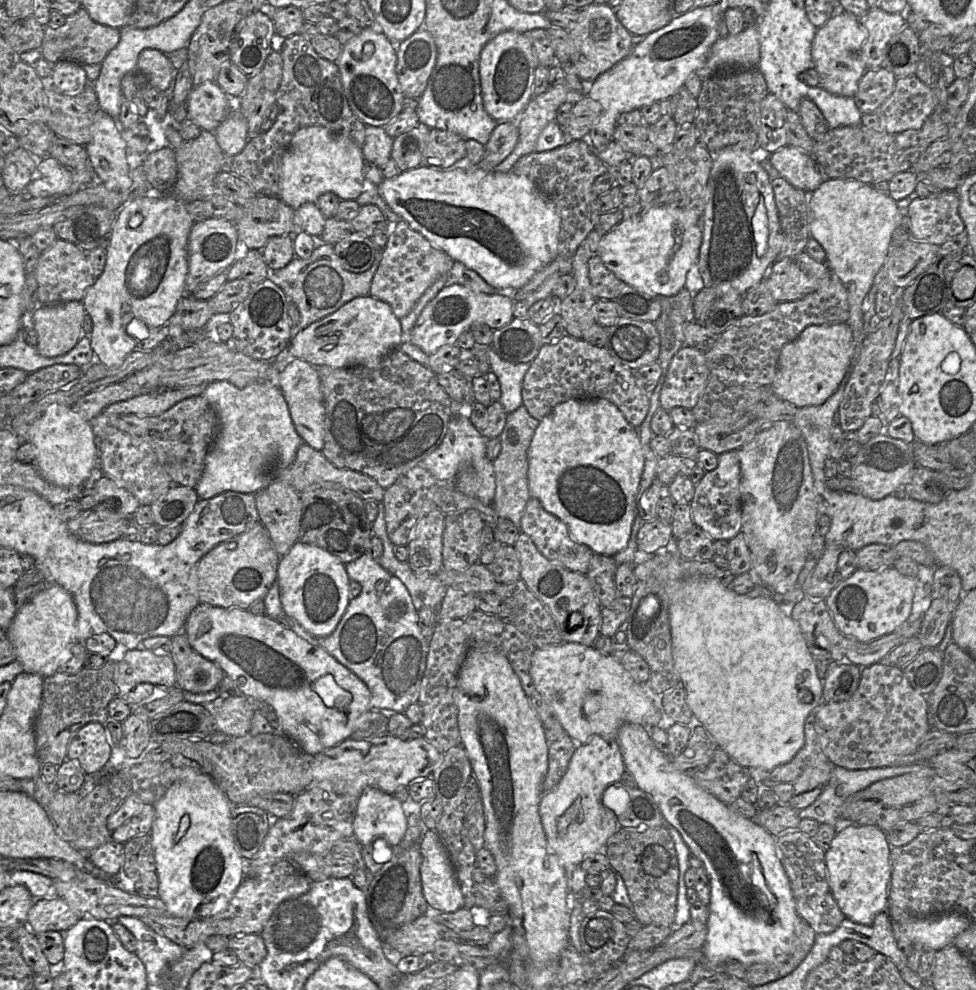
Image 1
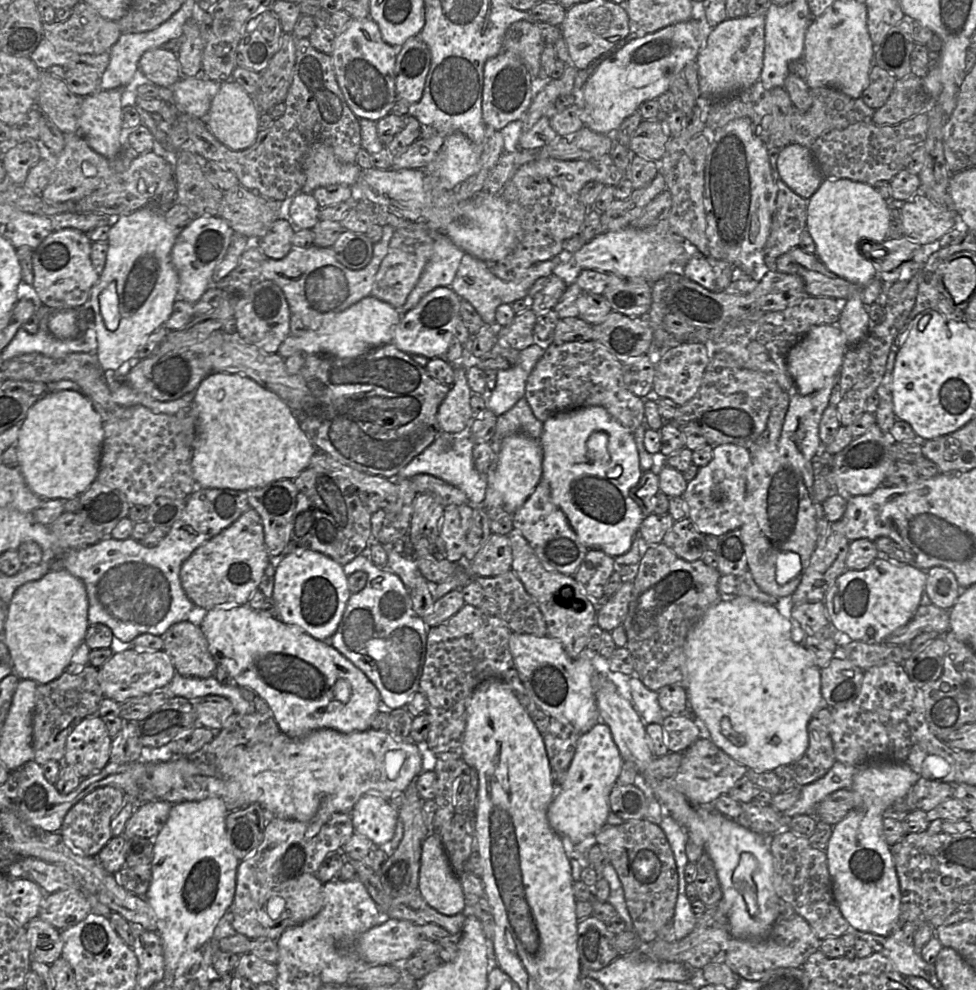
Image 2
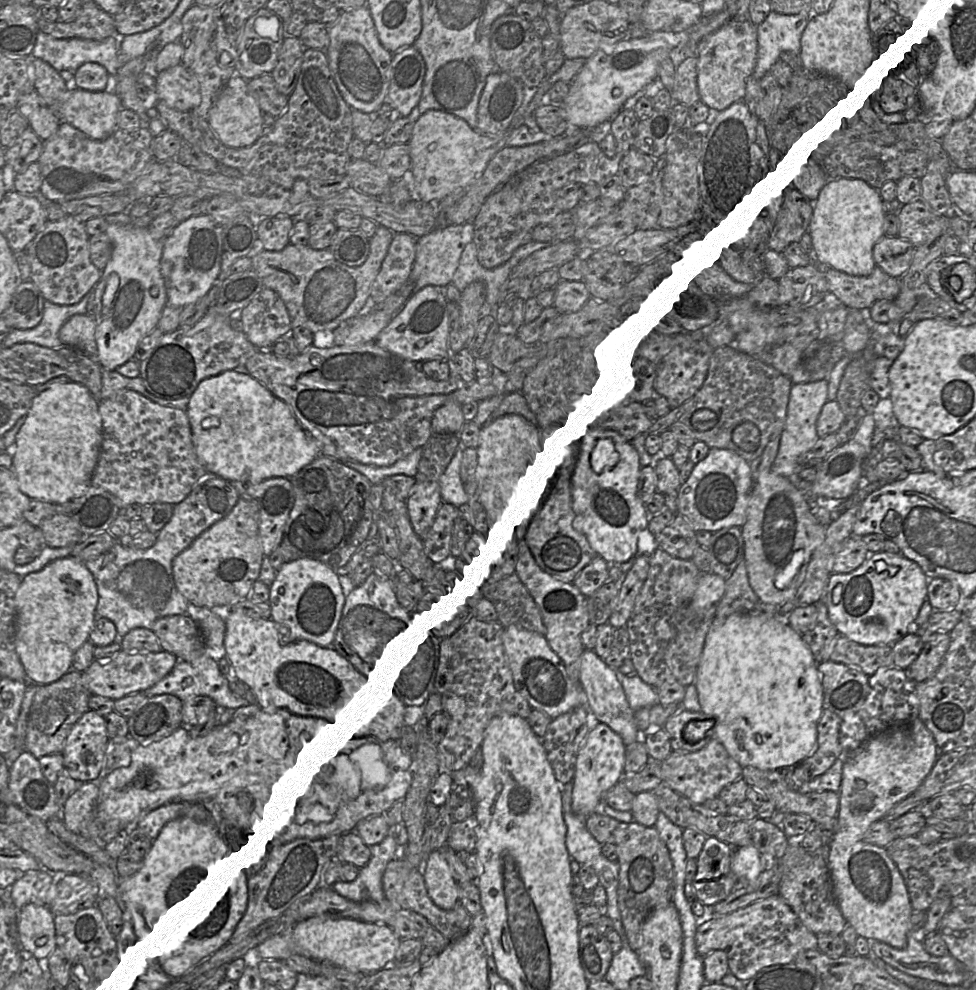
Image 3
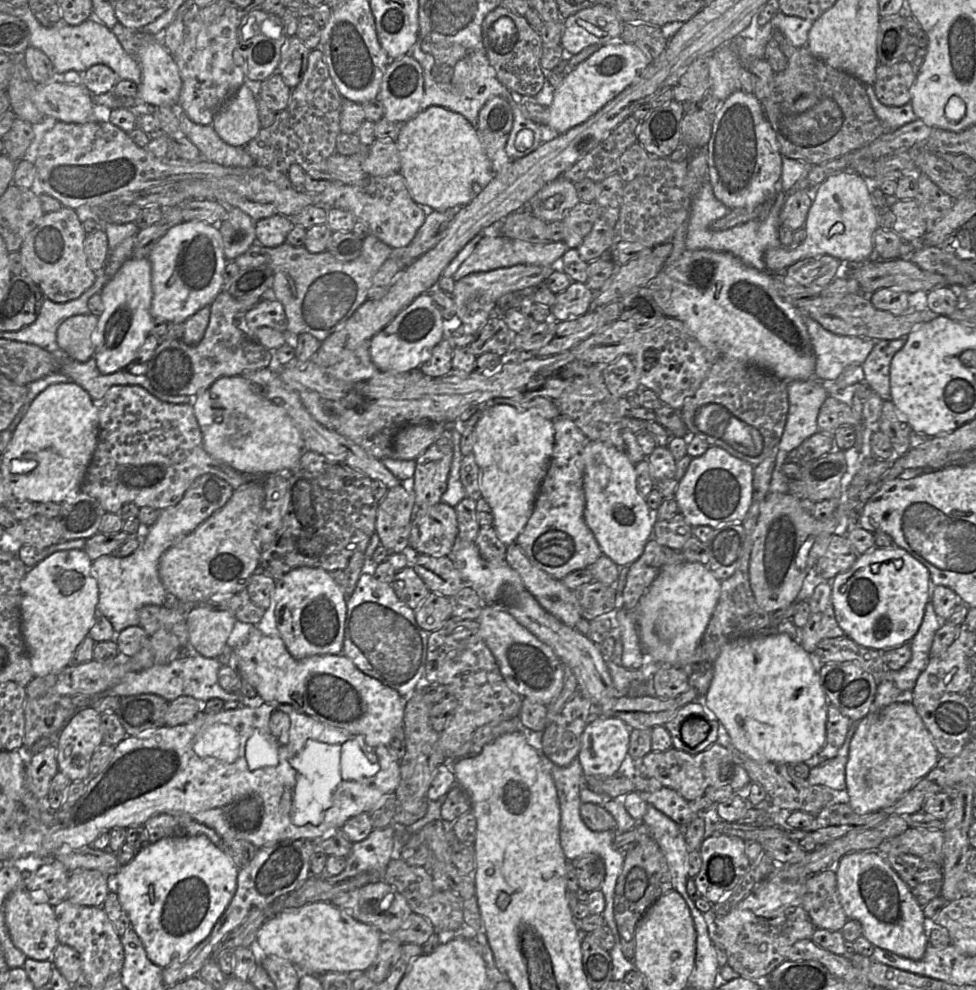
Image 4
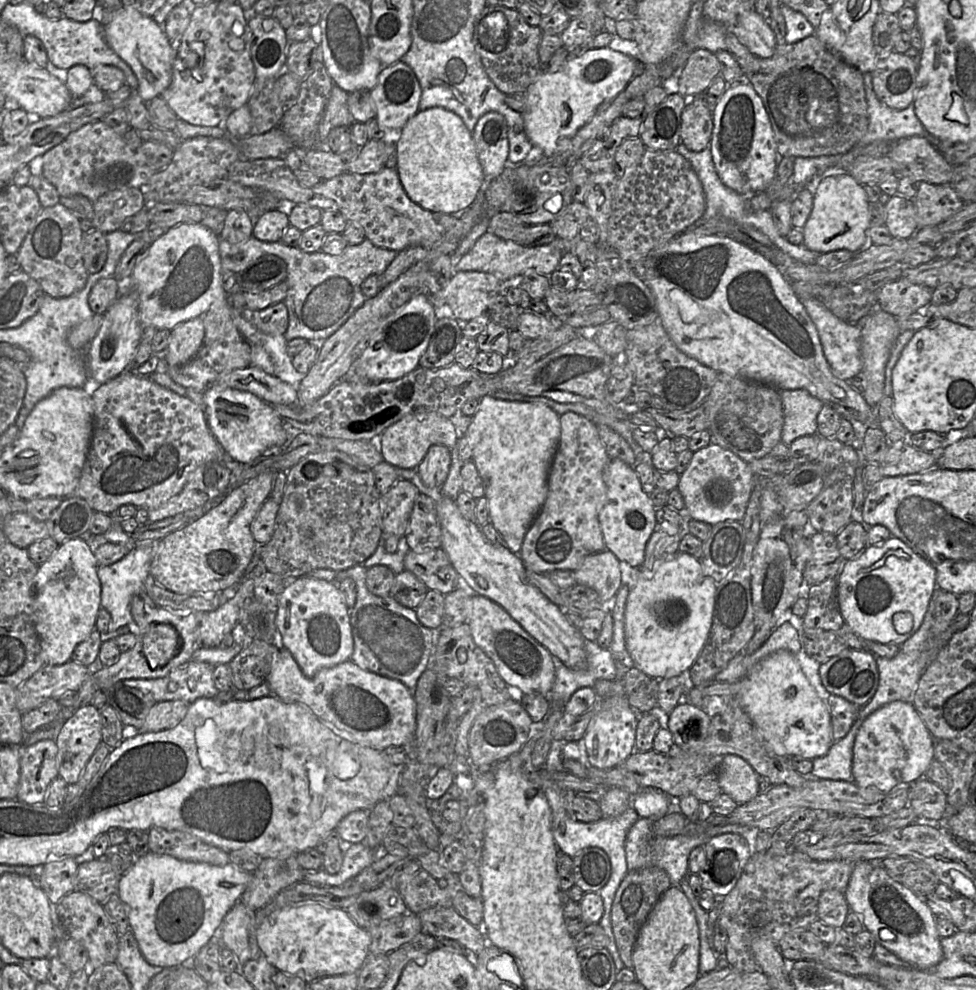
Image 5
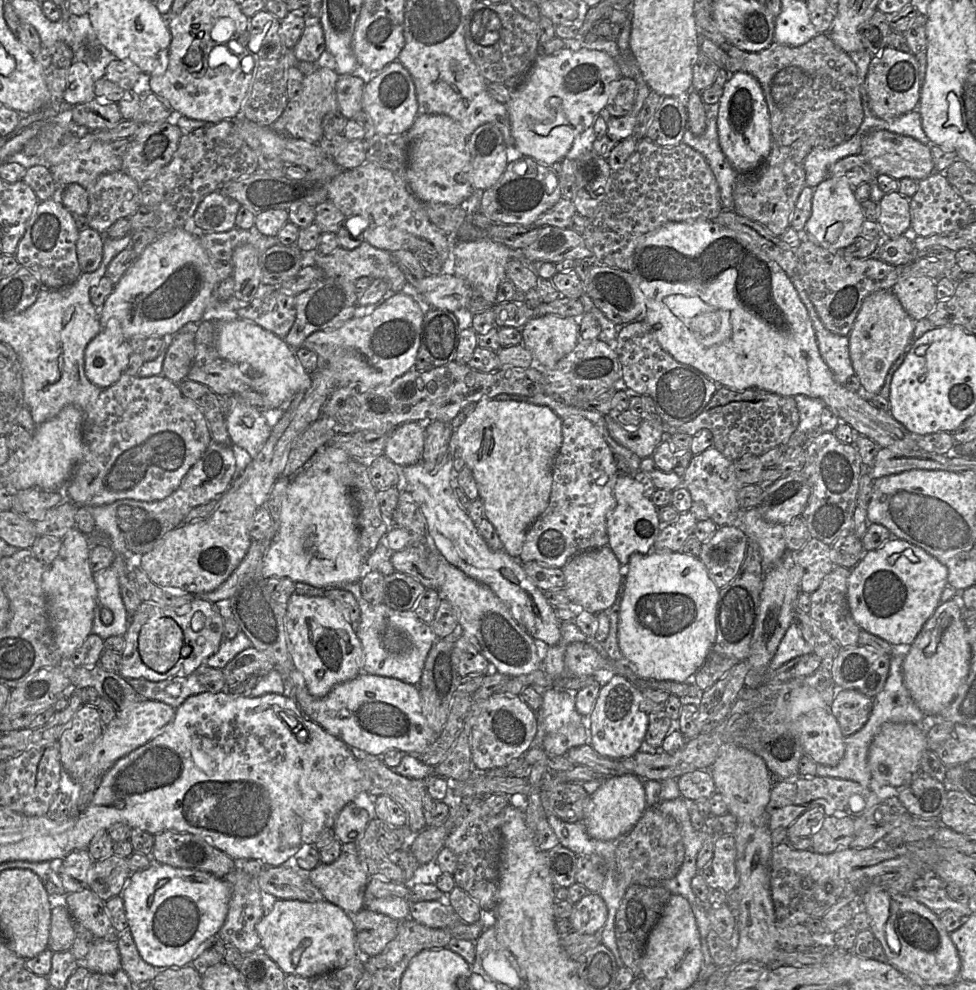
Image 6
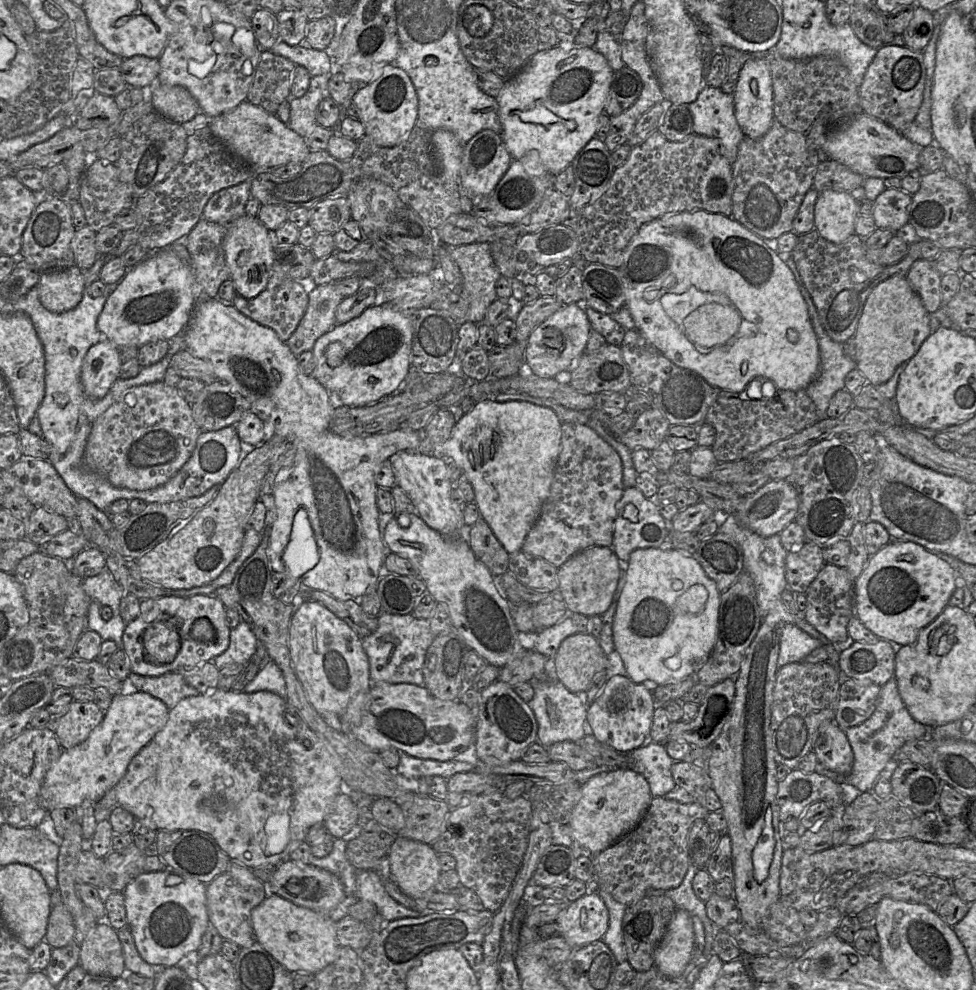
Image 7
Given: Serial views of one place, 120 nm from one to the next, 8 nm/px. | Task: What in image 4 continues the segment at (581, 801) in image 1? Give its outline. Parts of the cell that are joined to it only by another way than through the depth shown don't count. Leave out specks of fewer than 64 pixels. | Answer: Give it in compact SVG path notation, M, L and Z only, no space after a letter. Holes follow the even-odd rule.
M618 718L589 722L578 753L583 773L606 779L623 771L628 763L630 732L631 728Z

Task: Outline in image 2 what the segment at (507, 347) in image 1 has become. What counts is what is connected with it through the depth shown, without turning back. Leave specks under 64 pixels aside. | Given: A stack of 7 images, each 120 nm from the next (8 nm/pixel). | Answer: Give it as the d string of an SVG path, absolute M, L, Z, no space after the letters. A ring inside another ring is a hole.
M526 296L523 300L527 309L516 315L511 324L498 330L497 341L501 346L509 346L521 351L536 342L534 335L536 315L531 309L532 299Z

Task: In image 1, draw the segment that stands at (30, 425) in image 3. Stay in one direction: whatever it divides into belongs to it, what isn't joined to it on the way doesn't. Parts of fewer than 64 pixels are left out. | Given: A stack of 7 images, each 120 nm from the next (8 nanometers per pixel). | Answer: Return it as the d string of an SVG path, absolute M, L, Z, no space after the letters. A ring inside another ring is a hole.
M51 404L29 430L29 441L35 449L34 465L49 482L60 487L82 485L98 465L98 448L89 421L71 407Z

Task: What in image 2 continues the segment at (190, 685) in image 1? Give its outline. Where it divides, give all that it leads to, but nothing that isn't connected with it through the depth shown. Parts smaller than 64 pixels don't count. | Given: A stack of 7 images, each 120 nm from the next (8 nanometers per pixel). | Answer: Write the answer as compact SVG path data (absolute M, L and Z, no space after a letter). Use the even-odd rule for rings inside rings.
M189 620L180 621L171 625L161 637L163 650L170 657L176 672L187 677L214 676L216 661L198 624Z

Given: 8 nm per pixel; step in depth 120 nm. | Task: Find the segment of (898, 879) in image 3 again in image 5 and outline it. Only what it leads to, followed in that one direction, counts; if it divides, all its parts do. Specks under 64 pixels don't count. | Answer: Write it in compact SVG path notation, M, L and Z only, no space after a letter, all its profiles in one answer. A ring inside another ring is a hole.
M893 701L876 710L862 723L855 738L853 747L852 773L855 784L861 789L876 787L888 794L894 789L909 787L925 776L927 769L934 760L934 738L916 710L913 703ZM856 862L844 894L850 910L861 917L876 943L909 966L927 971L943 959L936 917L922 898L893 880L880 862Z

